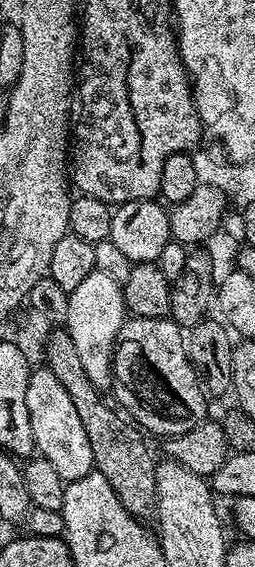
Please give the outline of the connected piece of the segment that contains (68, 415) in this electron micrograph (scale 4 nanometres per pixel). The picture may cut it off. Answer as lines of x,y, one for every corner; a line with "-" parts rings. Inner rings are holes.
46,367
37,368
26,387
26,411
30,411
30,431
34,431
36,453
52,464
64,482
77,481
93,472
94,454
77,408
62,384

